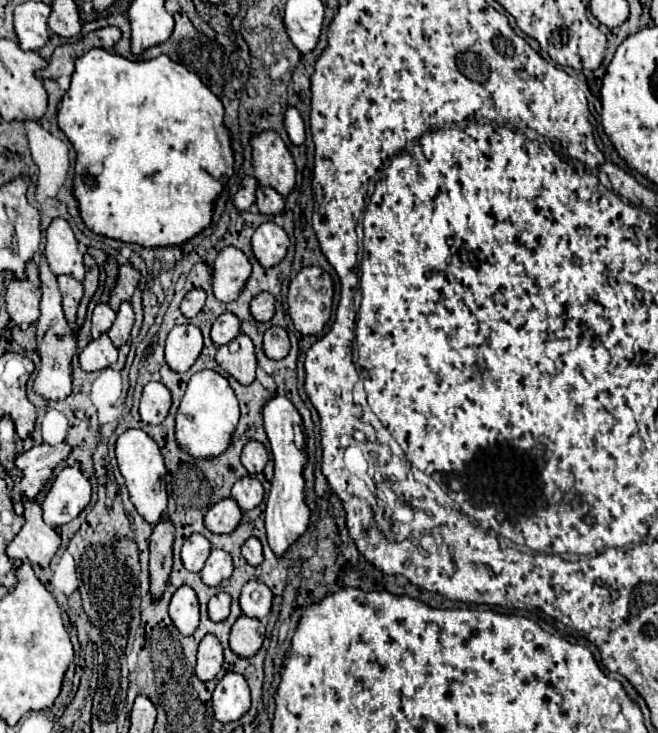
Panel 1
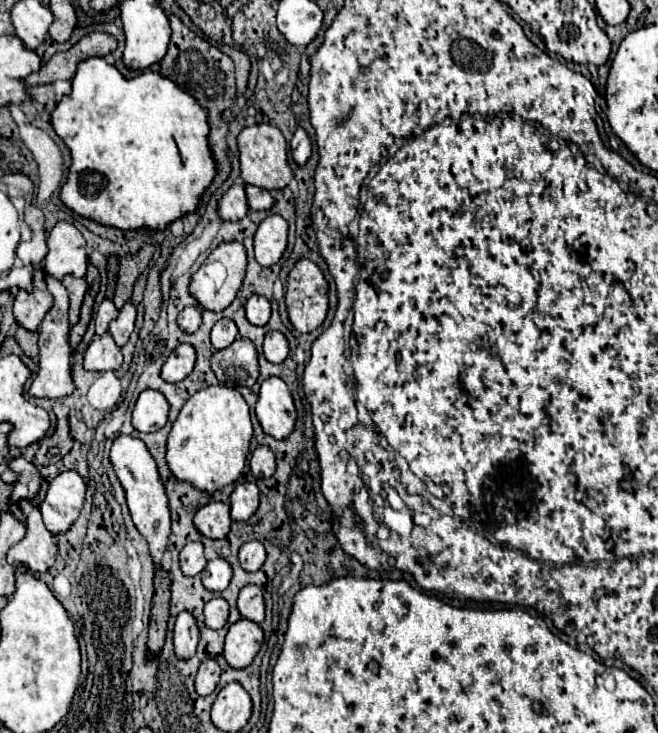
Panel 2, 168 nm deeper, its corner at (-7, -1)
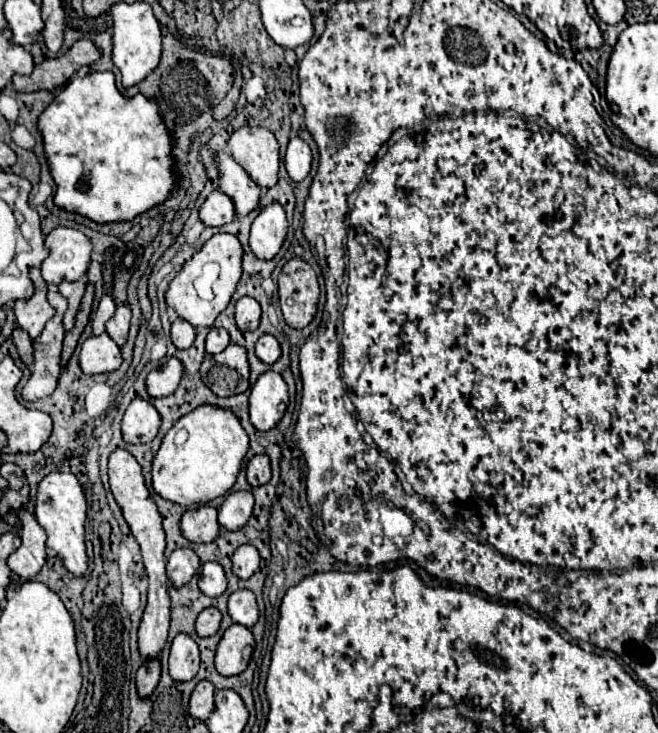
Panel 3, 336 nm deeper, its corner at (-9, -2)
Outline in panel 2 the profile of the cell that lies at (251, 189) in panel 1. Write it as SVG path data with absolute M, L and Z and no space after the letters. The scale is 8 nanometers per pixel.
M234 183L218 201L218 215L224 221L240 221L240 217L246 217L248 213L248 201L244 197L244 183Z

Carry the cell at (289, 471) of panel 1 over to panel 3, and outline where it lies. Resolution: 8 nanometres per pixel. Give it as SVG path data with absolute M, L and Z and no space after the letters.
M272 370L264 372L250 394L250 422L256 430L272 430L284 416L290 402L288 384Z

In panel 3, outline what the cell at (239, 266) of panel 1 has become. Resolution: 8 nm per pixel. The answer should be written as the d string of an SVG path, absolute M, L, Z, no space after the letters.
M214 234L190 262L184 264L180 274L170 282L166 302L192 326L212 326L218 314L230 304L232 294L242 276L242 244L232 234Z

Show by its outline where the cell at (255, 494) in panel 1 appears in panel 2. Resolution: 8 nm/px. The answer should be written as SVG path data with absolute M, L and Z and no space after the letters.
M238 483L230 495L230 519L248 521L260 505L260 491L256 483Z

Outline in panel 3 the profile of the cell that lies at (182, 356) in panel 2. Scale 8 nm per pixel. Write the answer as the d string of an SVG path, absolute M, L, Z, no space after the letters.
M170 358L164 364L160 364L158 368L154 368L148 378L146 378L146 390L152 398L160 398L160 396L170 396L176 388L178 382L182 380L184 374L184 366L182 362L178 362L178 358Z

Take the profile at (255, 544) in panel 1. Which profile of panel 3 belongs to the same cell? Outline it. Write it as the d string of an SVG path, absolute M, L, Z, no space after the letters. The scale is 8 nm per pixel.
M250 544L240 546L232 556L232 570L242 580L248 580L258 570L258 566L260 566L258 548L254 548Z

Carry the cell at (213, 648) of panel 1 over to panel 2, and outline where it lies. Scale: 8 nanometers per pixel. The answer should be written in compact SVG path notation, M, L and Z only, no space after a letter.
M212 659L202 661L198 675L196 675L196 693L202 697L210 695L216 689L218 679L220 679L220 667L216 665L216 661Z

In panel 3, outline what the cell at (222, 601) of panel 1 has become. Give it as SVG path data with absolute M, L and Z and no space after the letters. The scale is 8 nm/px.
M214 606L202 610L196 618L196 632L198 636L214 636L220 628L222 622L222 614L220 610L214 610Z

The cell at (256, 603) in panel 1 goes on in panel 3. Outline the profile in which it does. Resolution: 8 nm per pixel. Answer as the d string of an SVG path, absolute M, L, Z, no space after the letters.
M236 590L228 600L228 612L236 624L252 628L258 622L256 596L250 590Z

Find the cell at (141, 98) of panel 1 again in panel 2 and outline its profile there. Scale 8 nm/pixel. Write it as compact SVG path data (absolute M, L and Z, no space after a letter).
M102 57L86 59L76 69L72 91L52 111L50 123L72 157L60 201L74 213L108 227L166 229L172 221L196 211L200 195L216 175L212 151L208 149L208 113L200 109L200 103L188 91L154 71L126 79Z

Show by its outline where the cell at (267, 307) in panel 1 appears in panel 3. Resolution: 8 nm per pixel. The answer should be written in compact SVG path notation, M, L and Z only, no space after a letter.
M240 298L236 302L236 324L240 330L256 330L260 326L260 304L254 298Z

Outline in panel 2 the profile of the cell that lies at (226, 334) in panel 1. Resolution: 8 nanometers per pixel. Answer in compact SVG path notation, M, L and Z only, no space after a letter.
M220 319L220 321L216 321L216 325L212 327L210 339L212 339L214 349L226 349L228 345L232 345L232 341L236 339L236 335L238 335L238 329L236 329L234 321Z

